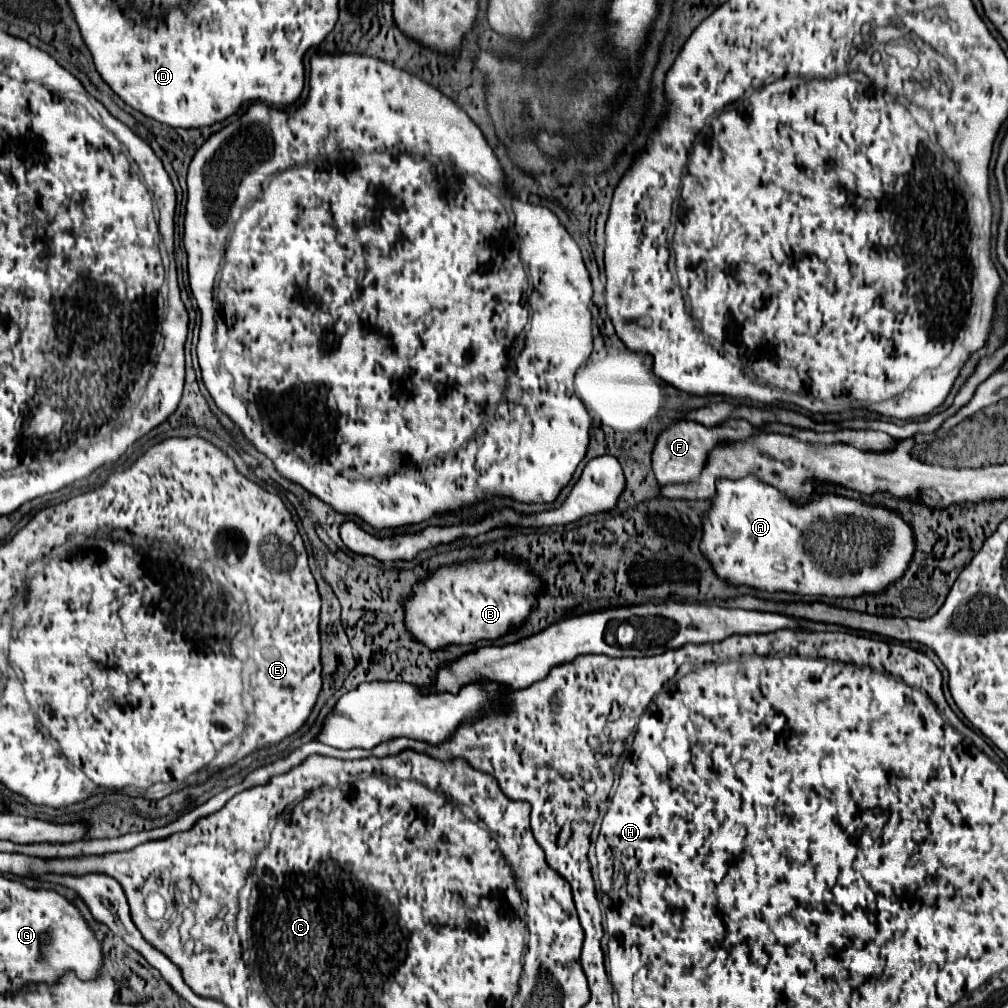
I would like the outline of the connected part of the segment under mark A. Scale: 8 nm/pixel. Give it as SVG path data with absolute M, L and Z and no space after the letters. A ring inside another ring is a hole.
M756 477L736 481L718 481L712 511L704 519L704 535L700 551L708 557L718 577L730 585L750 585L758 589L786 591L814 597L856 597L862 593L880 593L892 581L900 579L912 559L914 539L910 525L884 507L864 507L860 501L824 495L812 495L812 503L796 507L790 499L760 483Z

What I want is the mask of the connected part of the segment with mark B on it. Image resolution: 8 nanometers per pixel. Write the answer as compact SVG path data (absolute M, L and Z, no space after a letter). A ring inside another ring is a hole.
M496 557L488 563L442 567L414 587L410 601L404 605L404 623L408 631L432 651L452 643L470 645L480 639L496 639L504 635L510 625L520 625L528 617L542 585L526 563L516 565L506 557Z

